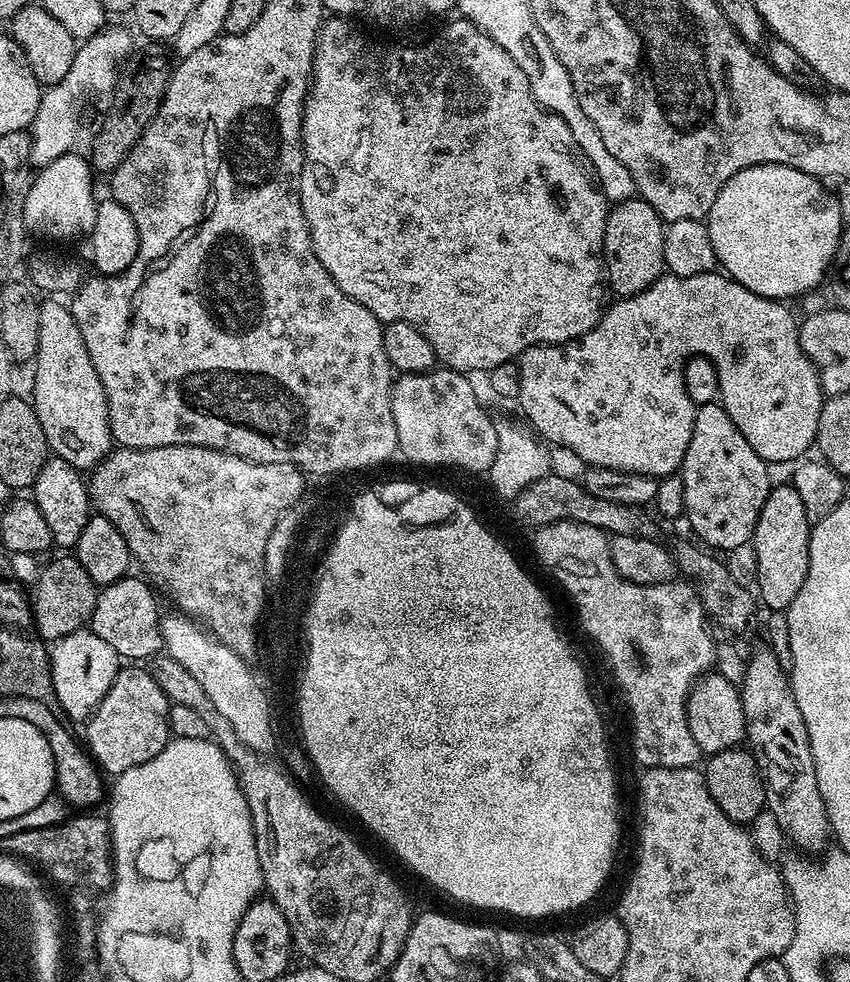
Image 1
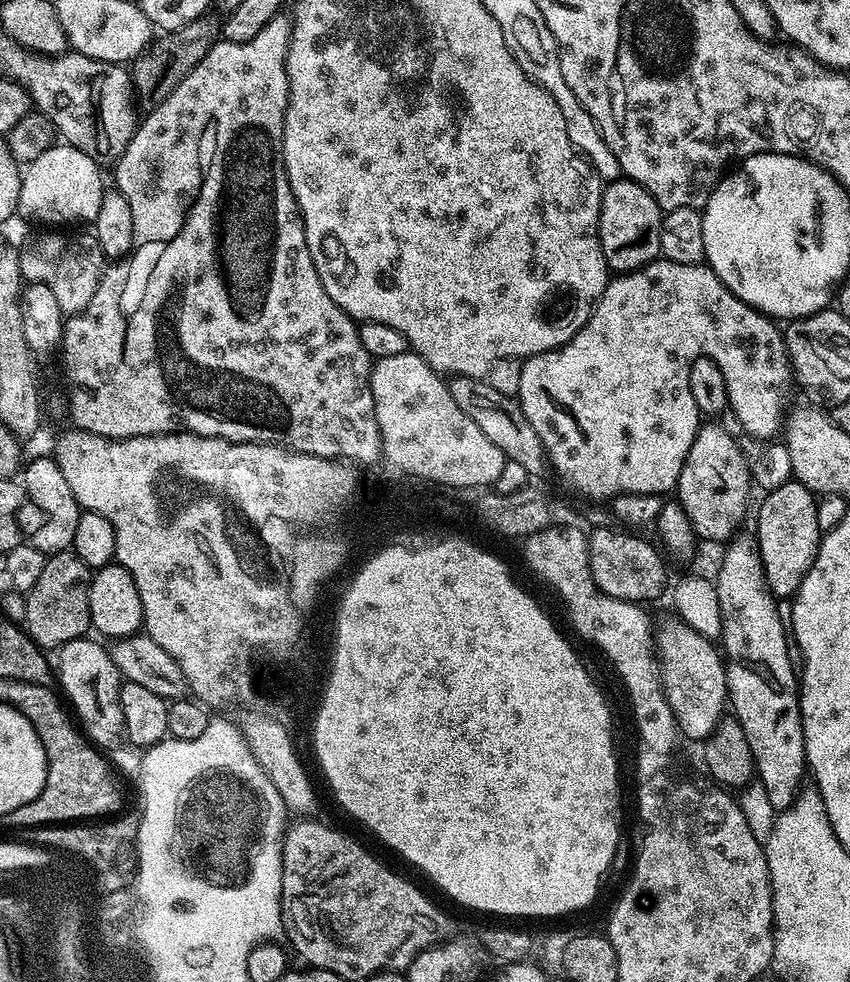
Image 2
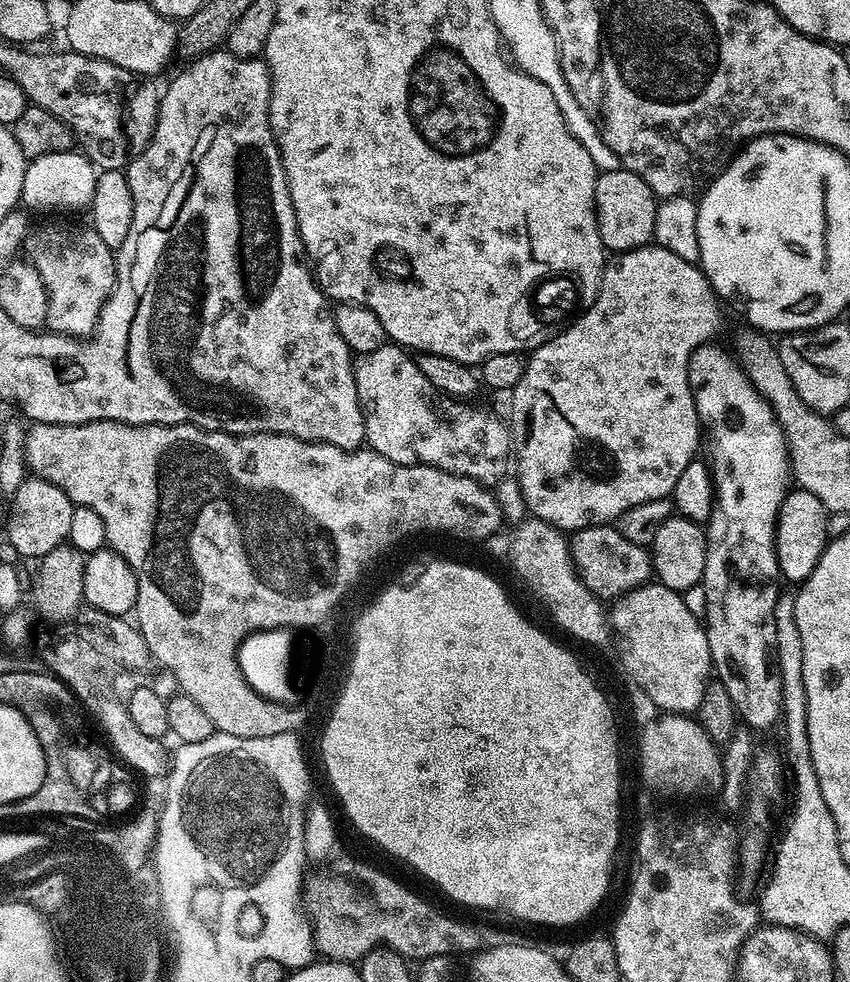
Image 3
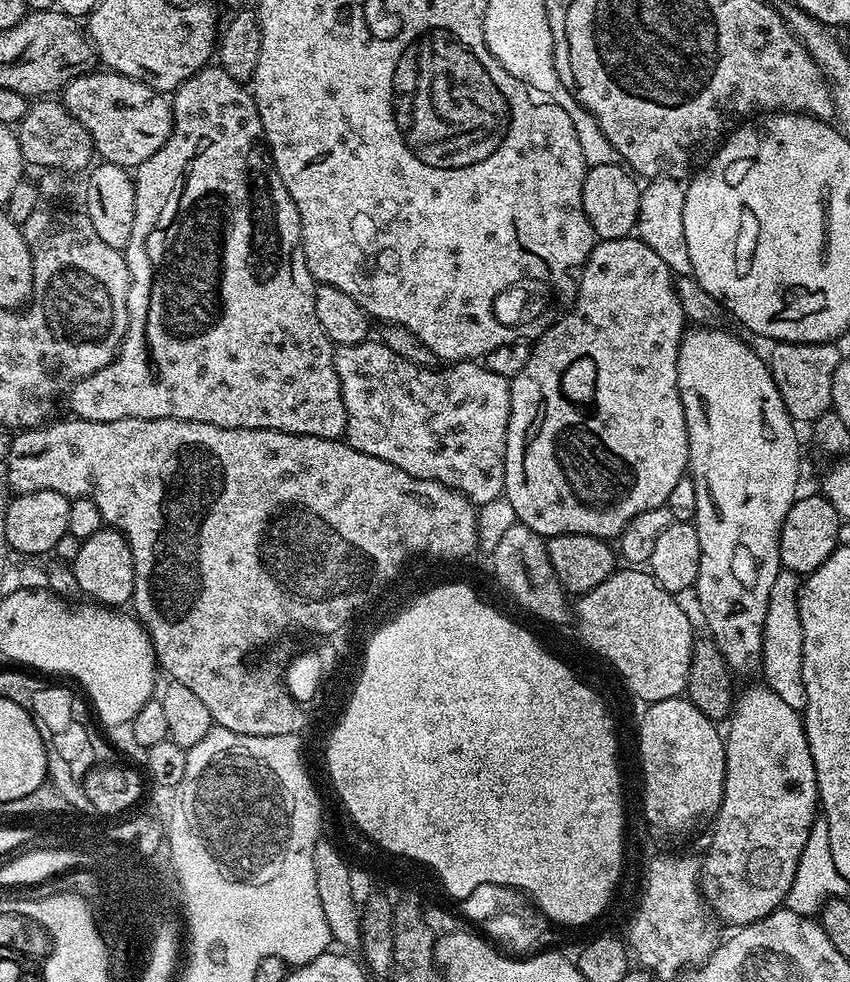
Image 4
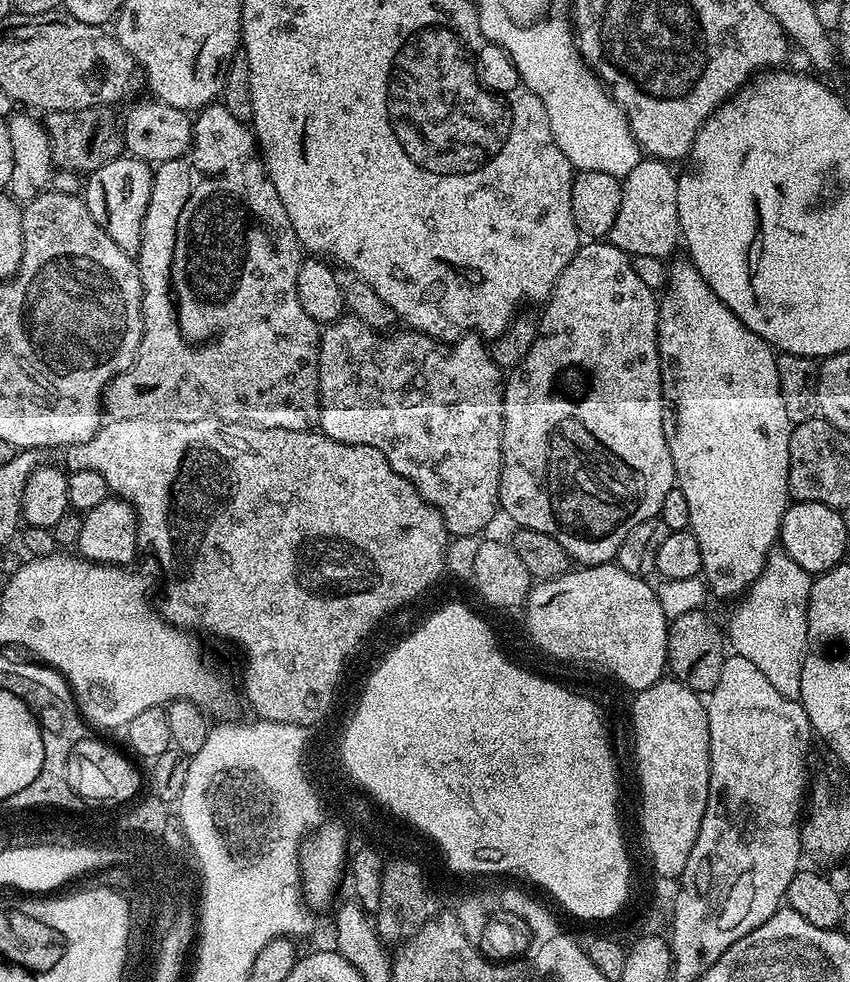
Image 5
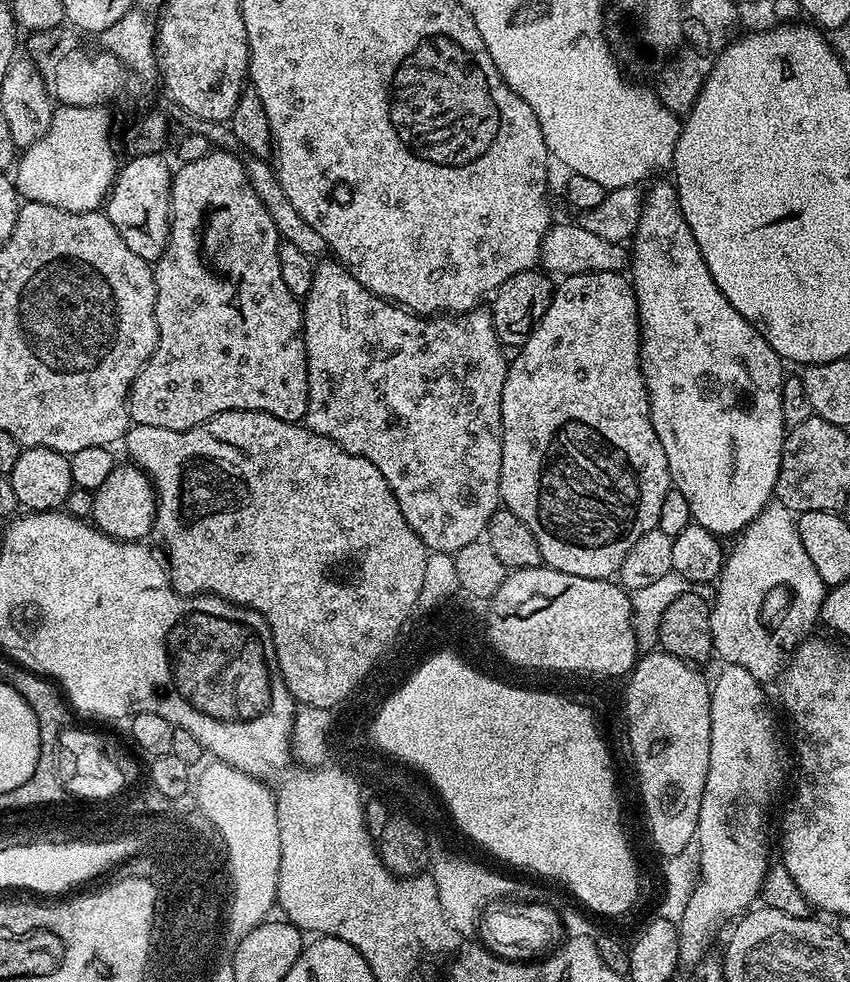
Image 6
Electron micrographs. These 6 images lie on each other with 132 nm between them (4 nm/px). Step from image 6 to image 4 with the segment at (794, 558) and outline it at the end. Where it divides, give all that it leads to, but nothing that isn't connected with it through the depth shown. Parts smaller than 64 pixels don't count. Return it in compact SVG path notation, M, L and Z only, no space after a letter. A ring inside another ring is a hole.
M782 570L770 589L770 602L766 606L764 637L762 638L762 677L763 683L786 706L795 712L803 713L806 702L806 686L802 682L802 622L798 614L798 598L802 580L795 572Z

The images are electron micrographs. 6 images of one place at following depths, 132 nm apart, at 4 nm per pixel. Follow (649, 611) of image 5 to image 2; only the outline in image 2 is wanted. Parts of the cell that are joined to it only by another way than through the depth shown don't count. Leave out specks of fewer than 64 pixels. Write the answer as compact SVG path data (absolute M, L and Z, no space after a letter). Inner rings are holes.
M676 622L661 636L659 633L658 656L661 675L666 678L670 710L677 720L681 735L685 740L707 740L708 735L725 719L730 704L728 669L721 649L687 624Z

